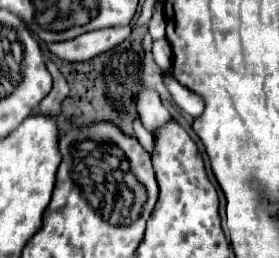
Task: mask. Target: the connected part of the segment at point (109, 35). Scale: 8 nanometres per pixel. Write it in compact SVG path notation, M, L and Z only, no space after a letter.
M131 26L123 28L103 28L95 32L87 32L73 40L47 44L47 50L65 62L87 62L97 54L103 54L117 44L121 44L131 34Z

